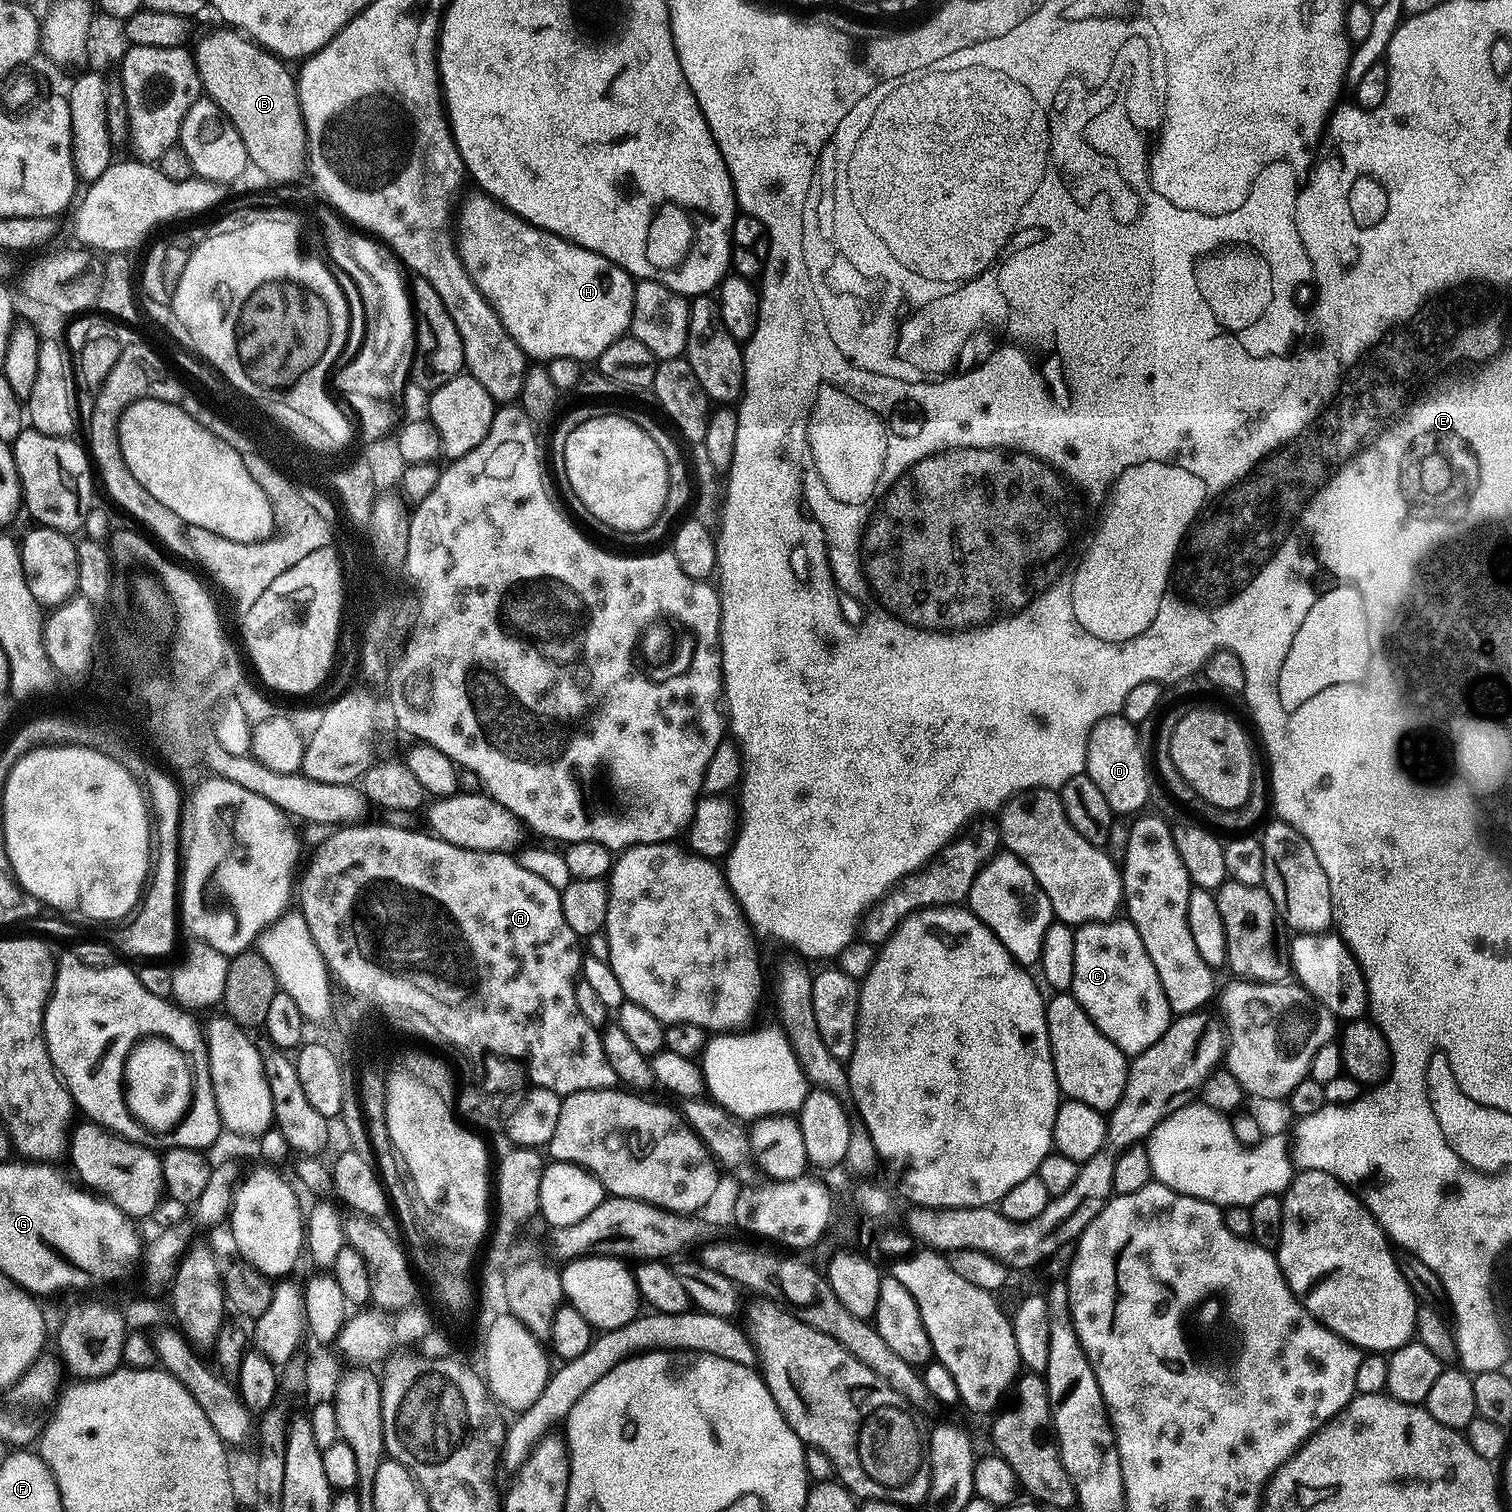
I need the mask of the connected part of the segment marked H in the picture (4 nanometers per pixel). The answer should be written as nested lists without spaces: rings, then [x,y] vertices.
[[[475,195],[470,197],[465,204],[463,201],[462,204],[460,212],[462,216],[460,218],[459,215],[458,218],[458,251],[464,263],[464,269],[470,274],[474,286],[478,286],[478,290],[486,298],[486,302],[490,302],[490,306],[502,322],[502,326],[506,326],[510,338],[514,338],[518,342],[518,346],[523,350],[525,357],[536,362],[547,362],[554,358],[574,358],[581,362],[599,360],[600,355],[606,350],[606,346],[613,344],[619,336],[625,335],[631,329],[634,290],[636,289],[633,277],[629,276],[626,270],[622,270],[614,262],[610,262],[610,258],[602,258],[602,254],[594,254],[594,250],[586,250],[582,246],[571,244],[560,236],[555,236],[553,232],[547,232],[541,228],[535,228],[532,224],[527,224],[522,217],[515,216],[509,208],[503,208],[497,200],[493,200],[490,196]]]

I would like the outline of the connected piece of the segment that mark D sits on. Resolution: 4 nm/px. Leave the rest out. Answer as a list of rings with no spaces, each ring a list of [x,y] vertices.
[[[1122,714],[1107,716],[1102,718],[1088,735],[1088,745],[1086,746],[1086,762],[1084,763],[1084,772],[1102,790],[1106,797],[1106,802],[1112,807],[1116,814],[1136,814],[1141,811],[1140,808],[1148,800],[1148,768],[1150,772],[1150,760],[1144,757],[1144,744],[1140,741],[1137,725],[1131,724]]]

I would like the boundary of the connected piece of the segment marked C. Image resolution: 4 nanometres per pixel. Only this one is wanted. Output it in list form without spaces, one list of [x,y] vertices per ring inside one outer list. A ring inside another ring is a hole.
[[[1117,918],[1103,924],[1081,924],[1075,929],[1074,938],[1074,978],[1071,993],[1086,1010],[1086,1014],[1122,1050],[1124,1055],[1134,1058],[1142,1050],[1154,1046],[1162,1034],[1172,1025],[1174,1013],[1170,1002],[1166,1002],[1166,990],[1162,990],[1162,982],[1158,982],[1158,970],[1154,970],[1154,962],[1150,962],[1150,954],[1146,954],[1146,946],[1142,946],[1142,938],[1138,938],[1138,930],[1127,919]]]

